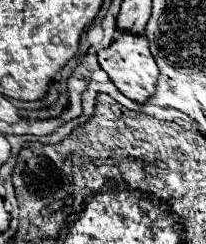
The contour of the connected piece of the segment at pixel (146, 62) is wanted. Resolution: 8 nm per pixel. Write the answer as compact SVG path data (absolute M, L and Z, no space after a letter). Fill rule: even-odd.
M122 31L116 41L112 41L106 49L98 51L98 63L126 97L130 97L138 103L144 103L148 97L152 97L156 93L158 65L150 51L146 35L134 35L130 31Z

